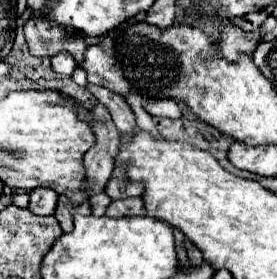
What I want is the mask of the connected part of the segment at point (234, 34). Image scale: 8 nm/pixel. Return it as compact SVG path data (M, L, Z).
M222 24L220 40L216 42L220 56L228 62L238 62L240 54L254 54L258 44L260 44L260 30L244 32L240 26L234 24Z

